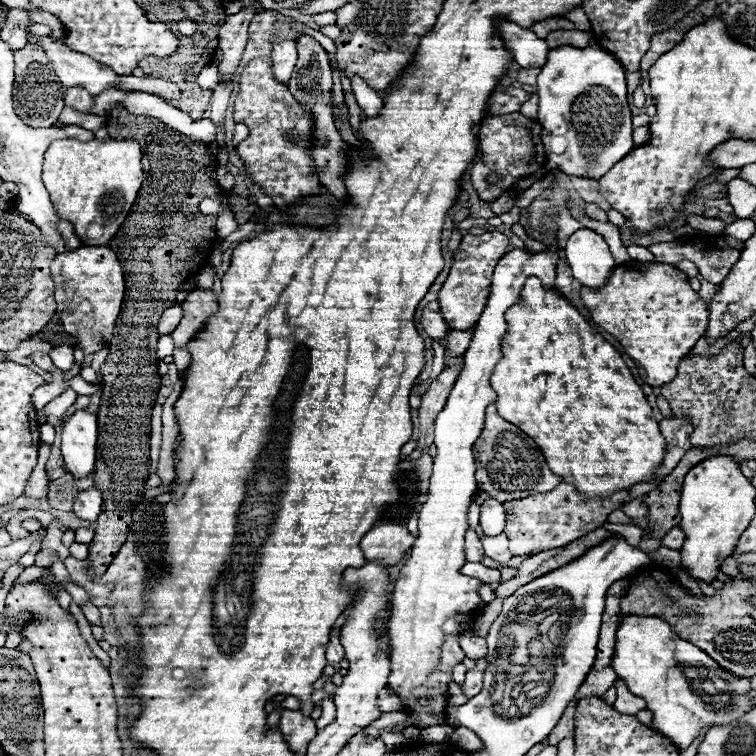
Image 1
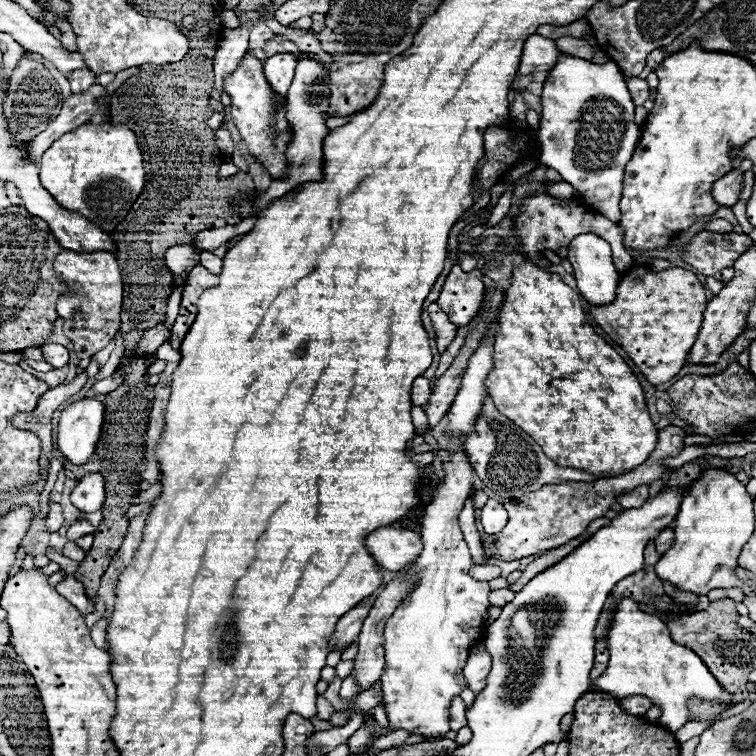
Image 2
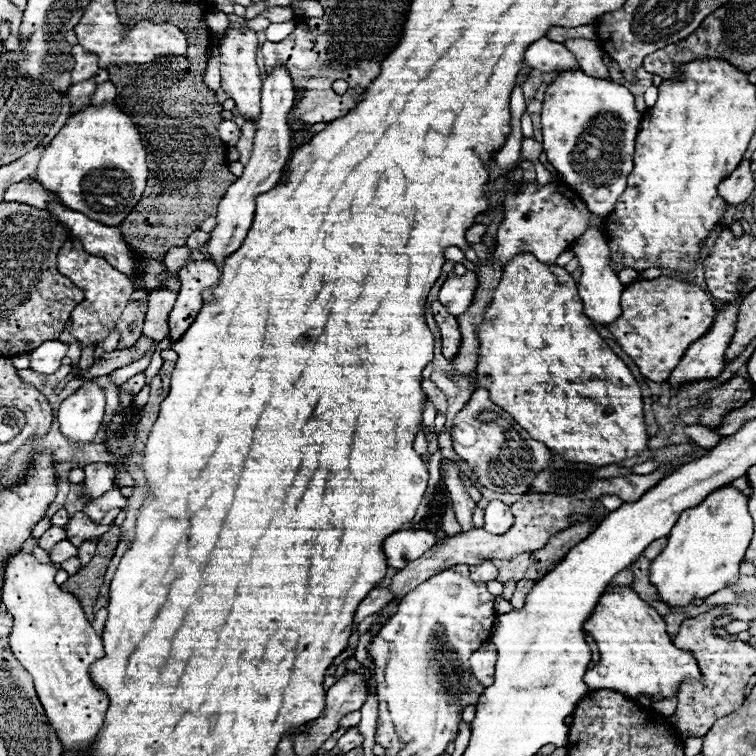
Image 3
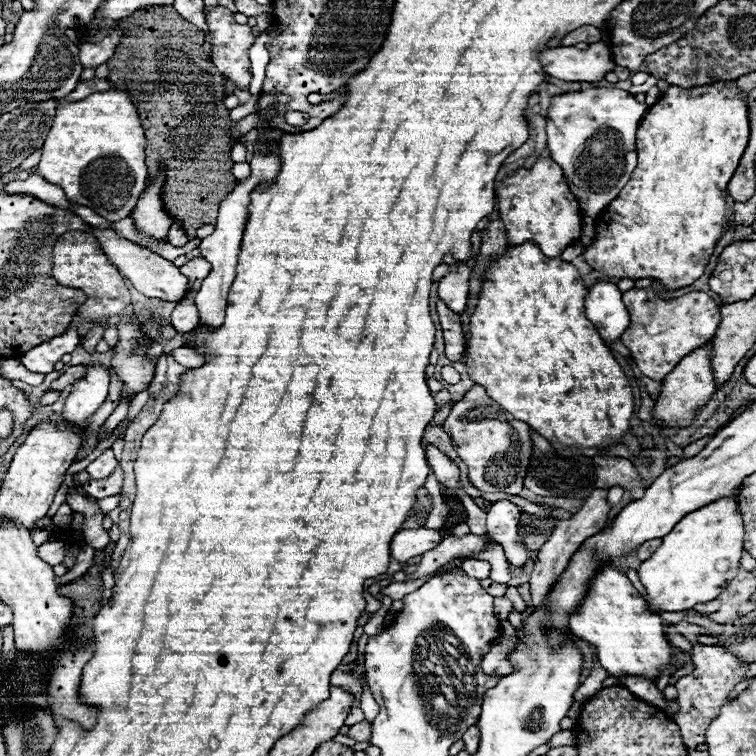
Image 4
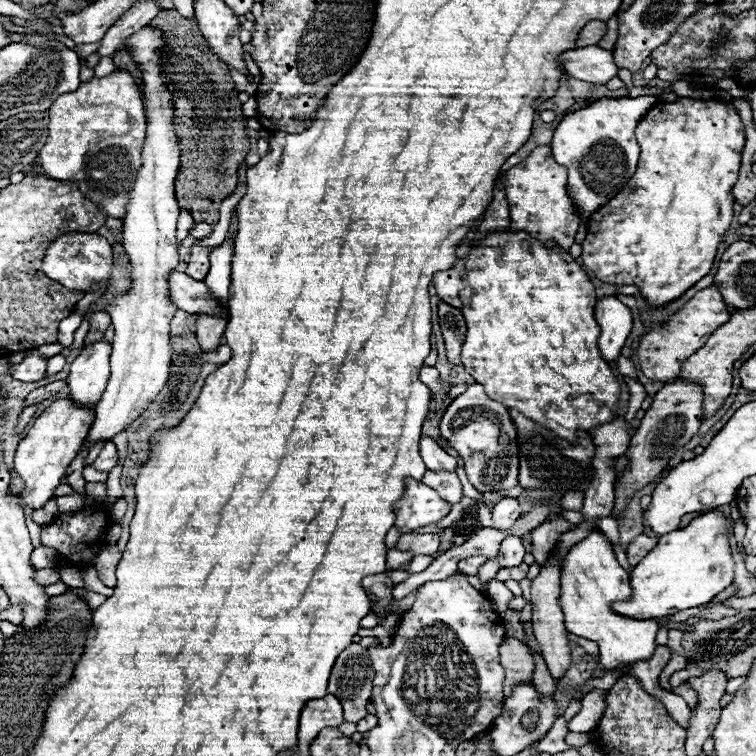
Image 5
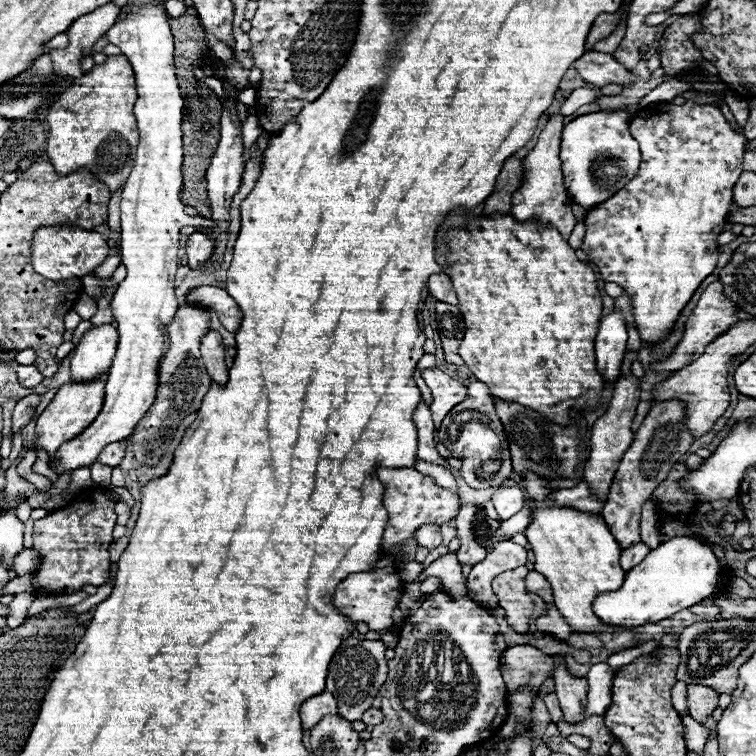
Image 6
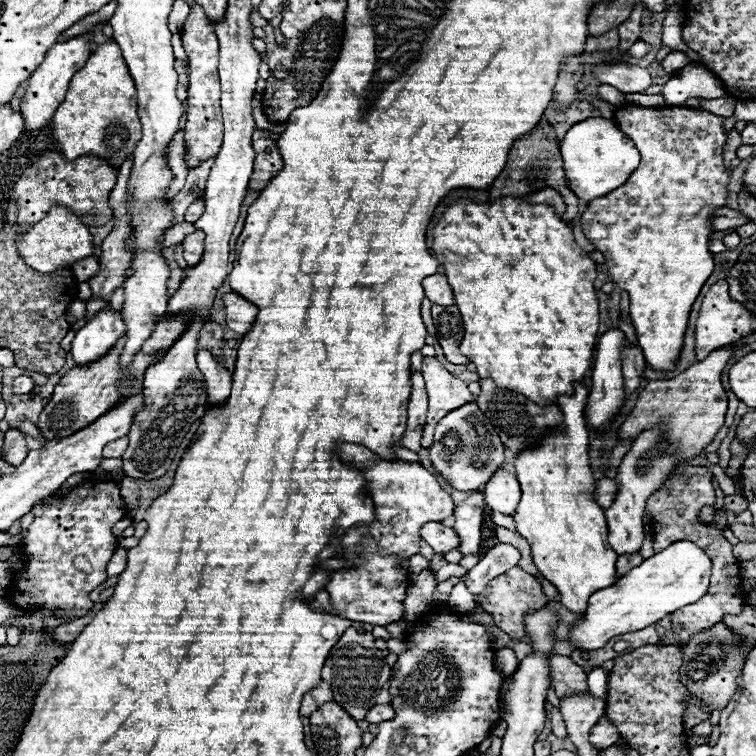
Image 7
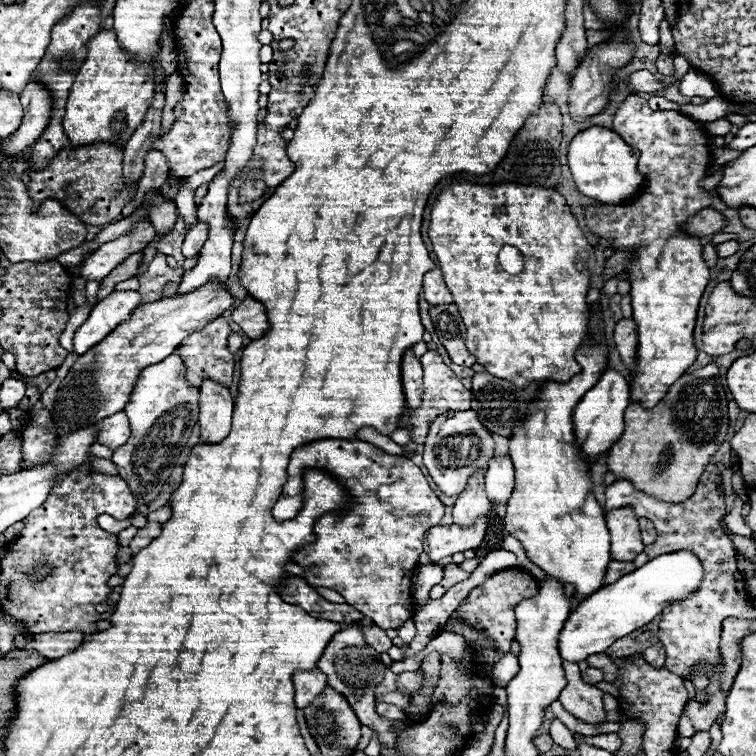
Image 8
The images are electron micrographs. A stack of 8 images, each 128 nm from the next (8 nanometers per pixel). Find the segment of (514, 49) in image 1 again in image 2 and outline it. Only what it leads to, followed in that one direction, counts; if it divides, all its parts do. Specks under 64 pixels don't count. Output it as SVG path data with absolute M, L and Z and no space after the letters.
M532 34L524 44L518 74L528 76L528 74L534 74L534 72L542 72L542 70L548 72L552 66L556 66L560 54L562 52L556 48L554 40L544 38L540 34Z

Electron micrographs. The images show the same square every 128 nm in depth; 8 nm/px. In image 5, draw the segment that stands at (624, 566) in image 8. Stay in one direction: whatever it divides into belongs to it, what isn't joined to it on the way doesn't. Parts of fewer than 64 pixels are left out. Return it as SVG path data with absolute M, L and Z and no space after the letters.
M644 534L636 536L636 538L628 544L628 548L626 548L628 564L630 564L630 566L636 566L656 544L658 544L656 538L648 538L648 536L644 536Z

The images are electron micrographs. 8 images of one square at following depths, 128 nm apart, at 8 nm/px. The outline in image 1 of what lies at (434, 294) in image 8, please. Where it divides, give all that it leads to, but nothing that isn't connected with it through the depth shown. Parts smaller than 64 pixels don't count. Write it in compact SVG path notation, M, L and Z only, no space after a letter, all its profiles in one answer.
M486 232L480 236L468 234L462 238L460 246L454 252L454 264L448 274L448 280L444 282L444 286L438 294L440 312L452 330L468 330L480 318L486 298L488 298L488 288L490 288L490 278L492 278L494 266L504 256L506 248L508 248L508 238L500 232Z

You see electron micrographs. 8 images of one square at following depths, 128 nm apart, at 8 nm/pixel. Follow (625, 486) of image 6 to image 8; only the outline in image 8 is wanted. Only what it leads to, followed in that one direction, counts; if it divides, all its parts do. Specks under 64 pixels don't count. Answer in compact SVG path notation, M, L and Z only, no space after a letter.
M628 506L618 510L608 510L606 522L612 536L612 550L610 550L612 560L632 562L644 550L636 514Z

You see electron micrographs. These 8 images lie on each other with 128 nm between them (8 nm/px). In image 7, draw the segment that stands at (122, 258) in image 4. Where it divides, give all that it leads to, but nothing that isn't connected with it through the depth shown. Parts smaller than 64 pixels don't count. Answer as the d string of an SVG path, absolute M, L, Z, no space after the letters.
M234 292L224 296L224 310L226 310L228 328L238 334L248 332L258 316L258 308Z

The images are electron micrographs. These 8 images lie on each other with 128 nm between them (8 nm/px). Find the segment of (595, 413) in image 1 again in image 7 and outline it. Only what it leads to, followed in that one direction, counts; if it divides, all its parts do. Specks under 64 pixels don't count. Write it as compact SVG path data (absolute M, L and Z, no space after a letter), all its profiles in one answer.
M504 196L504 198L496 198L492 202L480 202L480 204L470 198L458 198L452 204L448 204L448 208L444 210L442 218L438 220L438 224L432 230L432 238L434 238L432 250L436 252L436 256L444 258L444 262L442 262L444 274L450 282L450 288L454 292L454 298L456 298L456 304L460 308L464 328L466 328L464 340L460 344L460 352L464 356L468 356L468 360L472 364L476 364L478 376L480 378L490 376L500 388L510 388L514 392L520 392L540 406L544 406L548 402L556 402L558 394L572 394L572 382L574 380L582 382L584 374L590 368L596 334L598 334L598 300L596 300L596 290L594 290L596 264L588 256L588 252L576 244L572 226L556 216L556 210L552 204L530 204L524 198L512 198L512 196Z

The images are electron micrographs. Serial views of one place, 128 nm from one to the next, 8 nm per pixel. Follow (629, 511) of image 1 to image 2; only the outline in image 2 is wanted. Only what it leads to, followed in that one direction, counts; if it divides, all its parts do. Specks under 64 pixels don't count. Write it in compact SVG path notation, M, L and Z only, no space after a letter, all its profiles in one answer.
M640 486L640 488L632 490L632 492L626 492L626 494L616 496L616 500L620 502L620 506L624 510L628 510L628 508L640 508L648 500L648 496L650 496L648 490L650 490L648 486Z

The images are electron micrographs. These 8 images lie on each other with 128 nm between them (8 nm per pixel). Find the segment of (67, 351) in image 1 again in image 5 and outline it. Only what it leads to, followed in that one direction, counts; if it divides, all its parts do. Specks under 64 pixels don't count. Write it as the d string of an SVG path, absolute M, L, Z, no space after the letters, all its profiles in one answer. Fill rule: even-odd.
M70 314L68 318L64 318L64 320L60 322L60 334L58 334L58 342L60 342L64 348L68 348L68 346L72 344L74 332L76 332L76 328L80 326L80 322L82 322L82 316L80 316L80 314ZM30 354L20 364L10 364L10 372L20 382L38 382L46 376L46 360L38 354Z

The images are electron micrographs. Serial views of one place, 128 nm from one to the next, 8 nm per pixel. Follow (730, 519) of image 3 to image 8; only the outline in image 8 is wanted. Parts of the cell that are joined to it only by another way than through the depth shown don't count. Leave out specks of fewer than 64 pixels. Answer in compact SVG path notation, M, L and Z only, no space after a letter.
M672 552L648 560L642 568L622 576L618 582L602 586L592 596L582 600L568 616L558 636L558 650L564 662L578 664L592 654L602 654L622 636L646 626L668 604L684 600L698 588L702 580L702 566L692 552Z

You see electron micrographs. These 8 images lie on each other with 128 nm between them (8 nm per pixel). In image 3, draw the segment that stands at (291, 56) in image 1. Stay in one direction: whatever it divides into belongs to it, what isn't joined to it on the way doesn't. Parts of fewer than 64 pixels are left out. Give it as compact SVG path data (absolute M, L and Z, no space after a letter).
M274 68L266 78L264 78L264 88L262 88L262 112L256 124L256 136L254 136L254 148L252 148L252 156L250 162L244 168L244 174L228 188L228 192L224 194L224 198L218 204L218 212L216 212L216 226L210 232L210 240L206 242L206 256L218 266L224 266L224 260L236 252L240 248L240 244L244 242L250 226L252 226L252 218L254 218L254 198L258 194L264 194L268 190L272 190L282 176L282 170L290 158L290 128L286 124L286 116L294 106L294 86L292 86L292 78L288 76L286 68Z

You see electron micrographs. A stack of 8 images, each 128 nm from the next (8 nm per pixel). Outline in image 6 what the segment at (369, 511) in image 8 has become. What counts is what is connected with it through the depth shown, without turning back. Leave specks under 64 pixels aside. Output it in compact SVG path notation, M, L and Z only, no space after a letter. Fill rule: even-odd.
M378 468L376 474L386 486L384 508L388 512L388 526L382 536L382 552L390 552L394 548L394 554L398 554L400 546L404 546L414 536L416 528L422 524L446 524L460 508L456 492L440 488L430 476L424 476L416 468ZM370 570L362 572L362 576L344 578L332 598L332 604L340 610L340 614L352 618L354 622L366 622L370 630L384 630L394 624L392 612L396 610L402 596L402 582L398 570Z

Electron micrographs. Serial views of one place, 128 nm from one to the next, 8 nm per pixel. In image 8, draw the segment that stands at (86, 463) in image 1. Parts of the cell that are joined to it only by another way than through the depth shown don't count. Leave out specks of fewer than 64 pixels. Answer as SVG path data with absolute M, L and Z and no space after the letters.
M122 290L122 292L112 292L104 300L100 300L88 320L76 330L74 334L74 352L76 354L86 354L92 346L100 344L104 336L112 332L122 320L128 320L132 310L140 306L140 294L136 290Z

